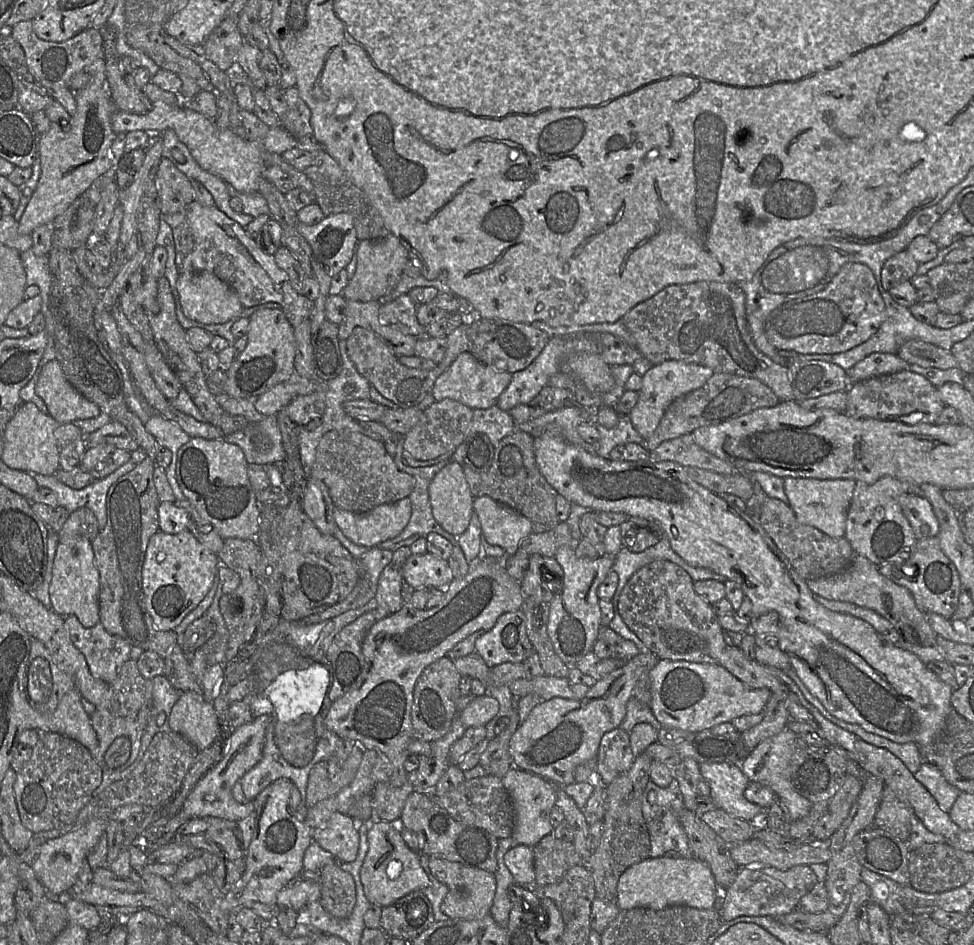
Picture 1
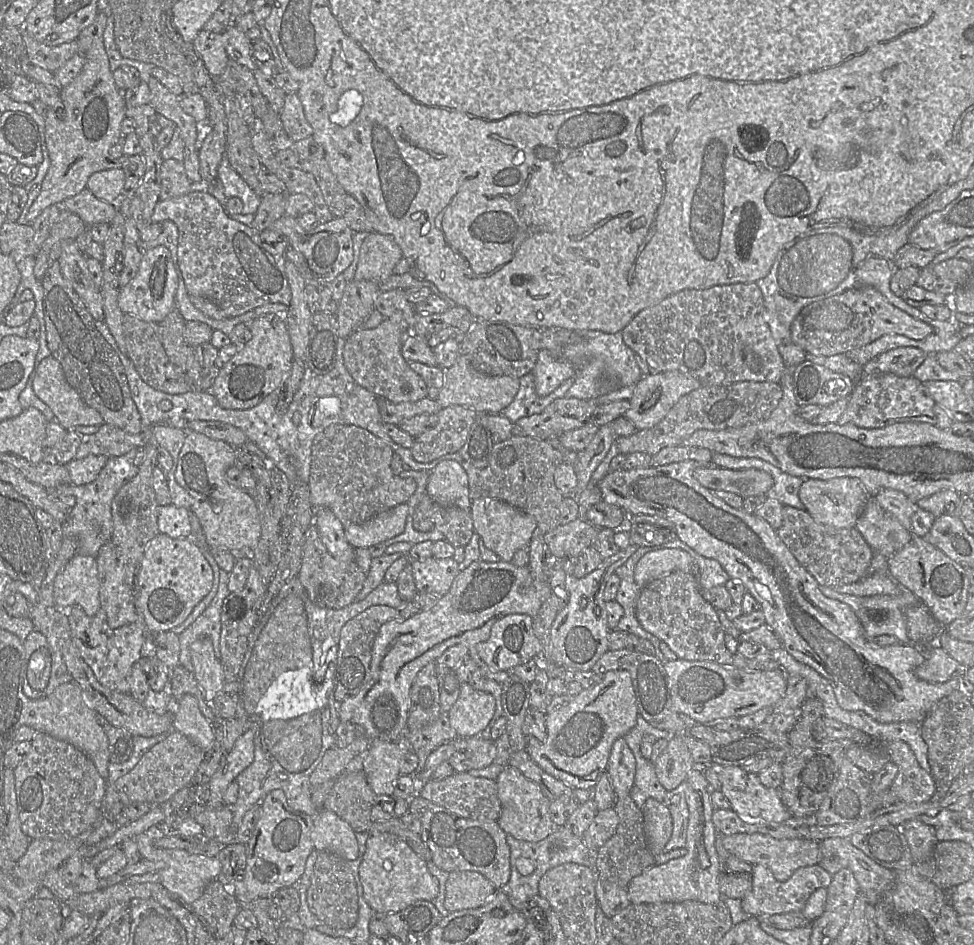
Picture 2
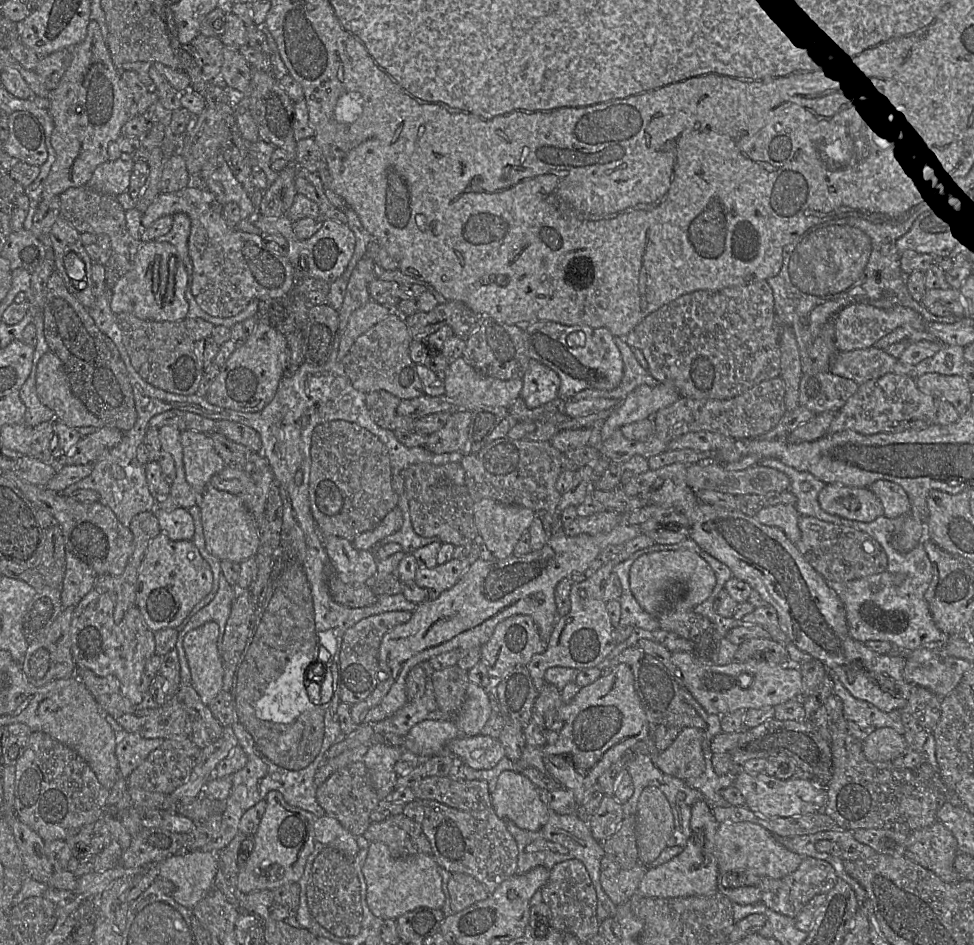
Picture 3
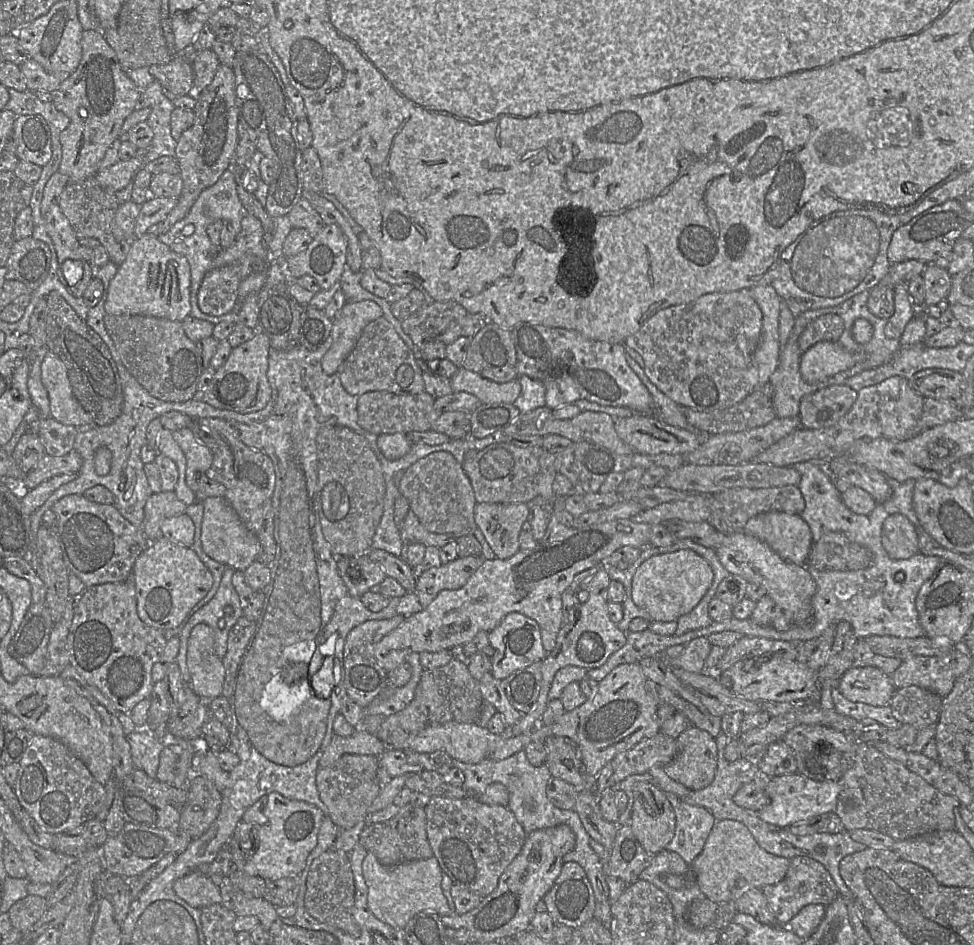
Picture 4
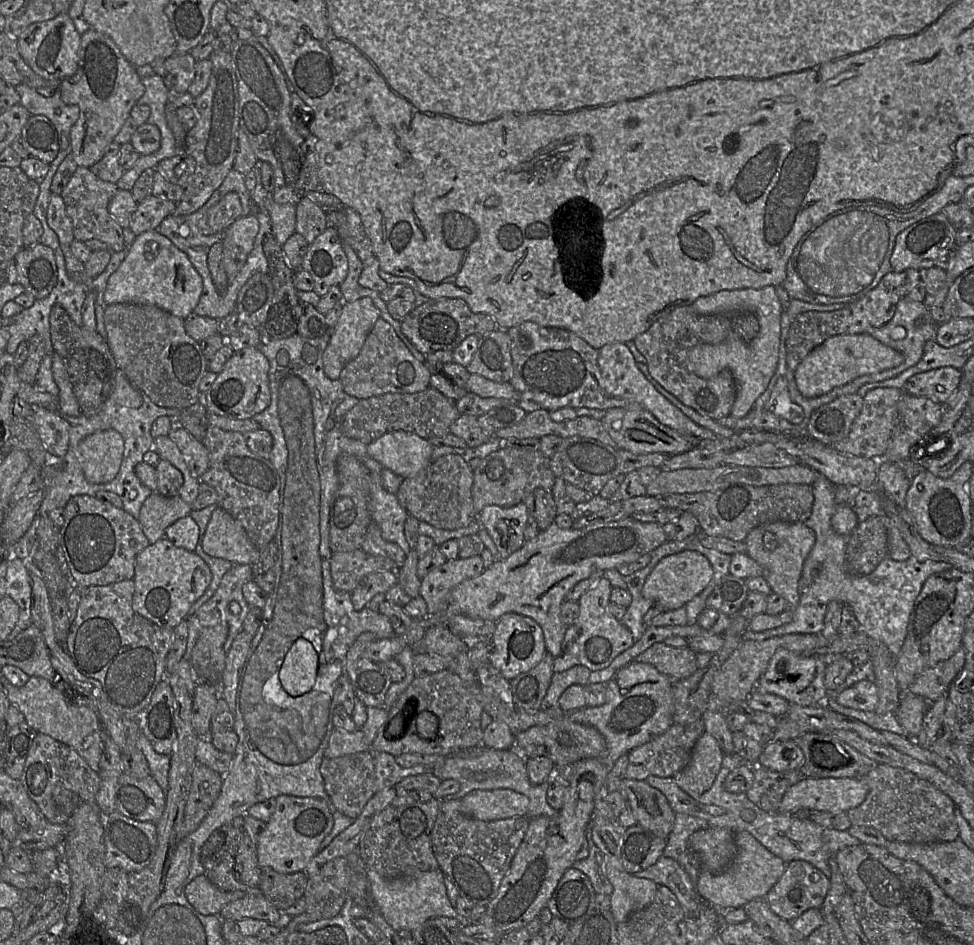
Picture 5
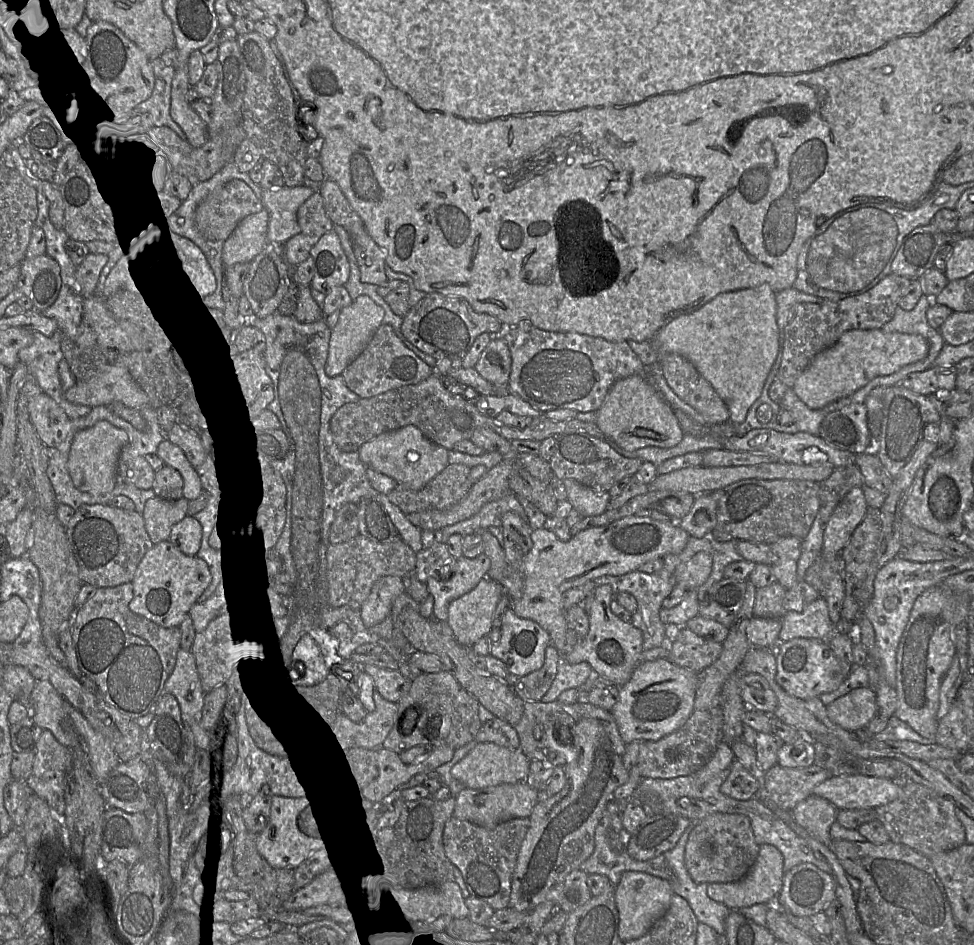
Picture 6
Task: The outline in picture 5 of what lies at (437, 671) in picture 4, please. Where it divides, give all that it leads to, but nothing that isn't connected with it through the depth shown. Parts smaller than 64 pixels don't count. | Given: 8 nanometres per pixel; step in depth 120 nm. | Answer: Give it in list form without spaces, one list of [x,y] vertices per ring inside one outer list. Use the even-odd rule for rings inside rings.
[[[444,670],[415,677],[388,709],[388,717],[372,743],[373,753],[387,752],[393,756],[406,753],[457,755],[483,745],[481,728],[482,704],[453,671]],[[428,710],[439,718],[439,729],[434,740],[421,738],[417,732],[417,715]]]

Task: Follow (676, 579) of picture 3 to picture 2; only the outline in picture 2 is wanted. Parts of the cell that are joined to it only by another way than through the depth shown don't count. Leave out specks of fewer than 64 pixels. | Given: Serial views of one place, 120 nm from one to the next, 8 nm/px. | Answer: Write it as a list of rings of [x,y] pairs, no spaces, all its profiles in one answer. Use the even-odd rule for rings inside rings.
[[[678,548],[655,550],[645,554],[635,566],[634,580],[642,589],[650,581],[674,571],[690,573],[698,582],[698,566],[686,551]]]

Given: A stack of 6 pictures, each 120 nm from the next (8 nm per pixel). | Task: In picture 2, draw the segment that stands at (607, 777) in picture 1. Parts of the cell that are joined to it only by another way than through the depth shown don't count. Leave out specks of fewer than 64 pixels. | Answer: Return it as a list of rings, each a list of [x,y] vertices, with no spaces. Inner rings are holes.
[[[624,737],[613,743],[606,772],[617,797],[630,795],[635,781],[636,759]]]

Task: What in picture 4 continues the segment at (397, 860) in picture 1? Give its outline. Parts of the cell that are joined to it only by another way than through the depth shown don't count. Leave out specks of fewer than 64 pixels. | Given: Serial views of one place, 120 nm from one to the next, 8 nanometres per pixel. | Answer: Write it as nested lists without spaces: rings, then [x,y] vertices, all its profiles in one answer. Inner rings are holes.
[[[368,852],[363,860],[362,869],[368,887],[369,909],[376,918],[395,929],[403,929],[408,921],[420,911],[434,912],[440,916],[454,915],[450,913],[441,887],[443,871],[434,856],[385,866],[373,853]]]

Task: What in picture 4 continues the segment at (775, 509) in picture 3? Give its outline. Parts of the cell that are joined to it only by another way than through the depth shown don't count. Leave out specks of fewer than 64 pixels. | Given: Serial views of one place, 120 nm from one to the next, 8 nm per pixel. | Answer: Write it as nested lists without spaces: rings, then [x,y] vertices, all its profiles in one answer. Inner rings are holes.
[[[777,511],[761,513],[748,520],[744,532],[766,543],[782,559],[807,566],[813,536],[800,515]]]

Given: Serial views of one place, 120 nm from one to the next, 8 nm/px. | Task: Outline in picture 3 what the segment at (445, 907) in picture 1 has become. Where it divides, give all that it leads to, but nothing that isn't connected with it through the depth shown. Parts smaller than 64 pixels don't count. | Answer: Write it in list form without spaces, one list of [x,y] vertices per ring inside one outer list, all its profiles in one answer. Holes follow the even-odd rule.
[[[453,873],[448,882],[451,909],[458,913],[476,902],[485,900],[490,894],[476,878],[464,873]]]

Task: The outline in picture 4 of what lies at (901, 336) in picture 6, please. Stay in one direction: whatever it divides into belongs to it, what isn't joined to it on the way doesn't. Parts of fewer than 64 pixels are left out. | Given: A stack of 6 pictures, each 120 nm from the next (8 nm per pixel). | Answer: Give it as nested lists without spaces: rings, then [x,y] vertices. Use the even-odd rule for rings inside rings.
[[[821,341],[801,355],[800,374],[805,382],[817,383],[850,369],[856,363],[856,355],[847,351],[838,341]]]

